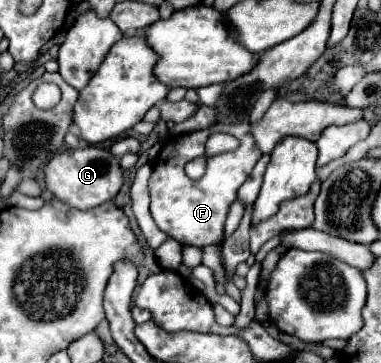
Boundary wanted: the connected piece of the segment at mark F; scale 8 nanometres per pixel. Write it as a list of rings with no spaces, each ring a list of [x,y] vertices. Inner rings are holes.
[[[218,123],[202,131],[192,131],[192,133],[184,133],[178,137],[170,137],[158,155],[154,163],[154,173],[150,177],[152,219],[164,233],[168,233],[172,239],[176,239],[182,245],[206,247],[206,245],[220,243],[228,209],[236,201],[236,191],[246,181],[246,177],[250,175],[250,171],[254,169],[260,157],[262,153],[258,153],[254,139],[248,133],[248,123],[230,123],[230,125]],[[212,133],[234,135],[240,141],[240,147],[236,151],[208,157],[204,177],[198,181],[192,181],[184,173],[184,165],[204,155],[204,143],[208,135]]]

